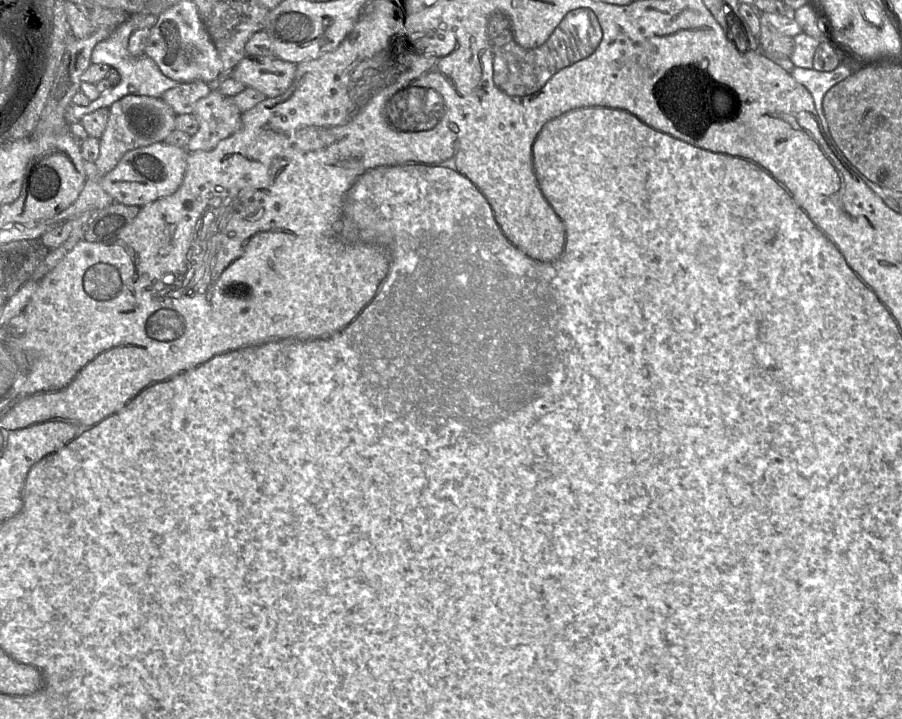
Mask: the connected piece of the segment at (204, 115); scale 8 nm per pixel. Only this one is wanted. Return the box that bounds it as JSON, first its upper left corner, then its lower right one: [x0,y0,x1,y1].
[186,90,242,152]

